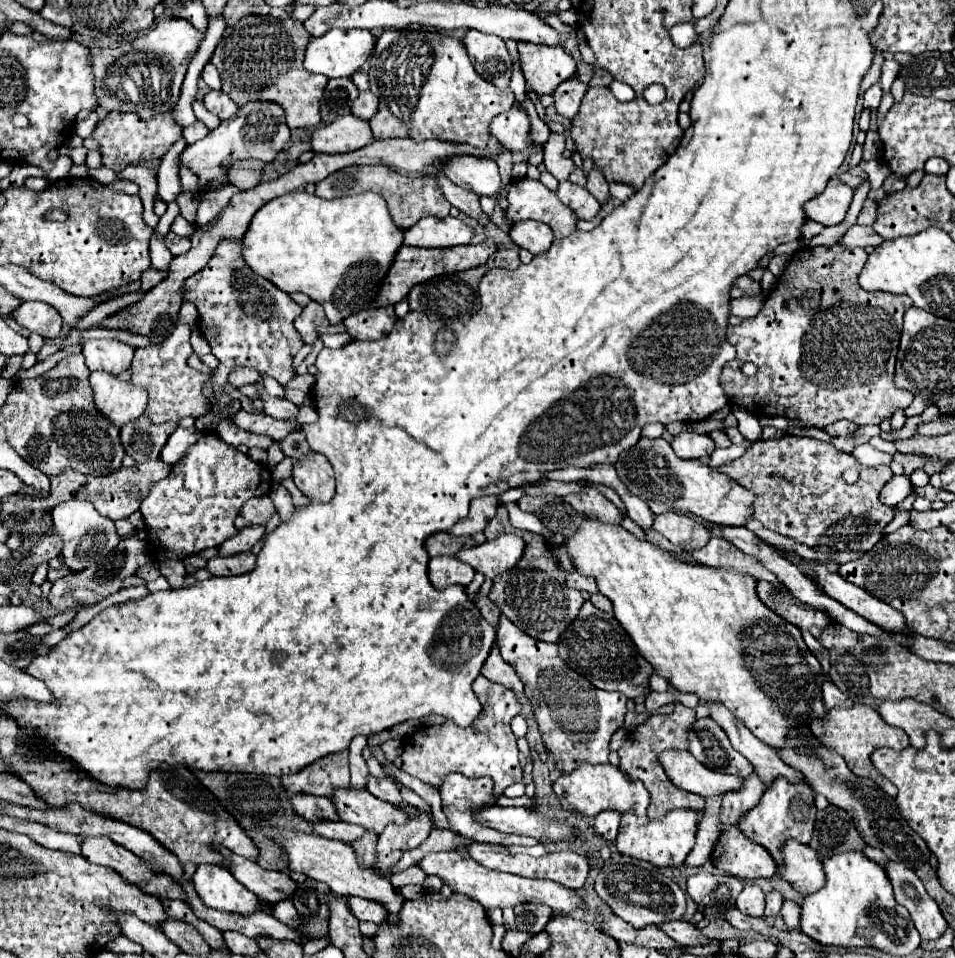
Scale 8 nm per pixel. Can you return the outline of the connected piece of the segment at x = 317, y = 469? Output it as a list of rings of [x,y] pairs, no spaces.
[[[310,451],[308,455],[294,459],[292,479],[304,495],[320,499],[320,501],[332,499],[334,475],[332,475],[332,467],[324,459],[324,455]]]

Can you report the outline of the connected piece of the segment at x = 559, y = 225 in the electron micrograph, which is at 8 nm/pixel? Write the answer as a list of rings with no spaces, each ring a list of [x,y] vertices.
[[[522,177],[514,181],[506,197],[510,203],[506,211],[506,219],[510,223],[526,221],[526,219],[542,221],[554,231],[556,239],[568,237],[576,229],[578,223],[576,213],[568,205],[560,203],[556,193],[550,191],[538,179]]]

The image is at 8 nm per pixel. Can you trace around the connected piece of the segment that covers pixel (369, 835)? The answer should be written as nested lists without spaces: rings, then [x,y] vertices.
[[[366,831],[360,839],[356,839],[350,847],[354,849],[356,857],[358,857],[358,863],[362,869],[376,869],[376,859],[378,859],[378,853],[376,853],[376,841],[378,841],[378,835],[376,831]]]

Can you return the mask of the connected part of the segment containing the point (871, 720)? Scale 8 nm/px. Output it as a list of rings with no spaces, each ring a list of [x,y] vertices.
[[[854,705],[854,707],[834,707],[830,709],[824,717],[820,719],[814,719],[810,723],[810,729],[812,733],[820,739],[820,743],[836,749],[848,763],[848,767],[860,775],[860,777],[870,777],[876,781],[878,787],[882,787],[888,795],[894,795],[896,797],[896,787],[892,787],[892,783],[882,777],[870,763],[870,753],[876,749],[876,747],[908,747],[910,741],[908,741],[908,735],[904,735],[902,729],[896,729],[888,723],[884,723],[884,719],[878,715],[876,709],[872,707],[860,707],[860,705]]]

